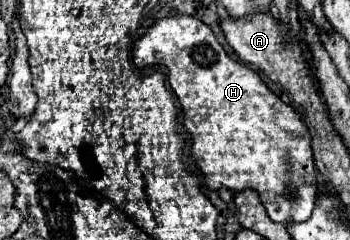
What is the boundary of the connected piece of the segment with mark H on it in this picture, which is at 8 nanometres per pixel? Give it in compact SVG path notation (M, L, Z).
M193 16L163 18L135 42L133 62L137 68L145 68L147 64L163 64L169 68L169 84L181 102L185 112L185 128L193 138L195 164L205 174L211 190L229 188L233 192L241 192L245 188L253 188L261 194L269 218L279 224L305 222L311 216L317 204L319 184L307 124L297 110L275 96L253 70L231 60L209 26Z

